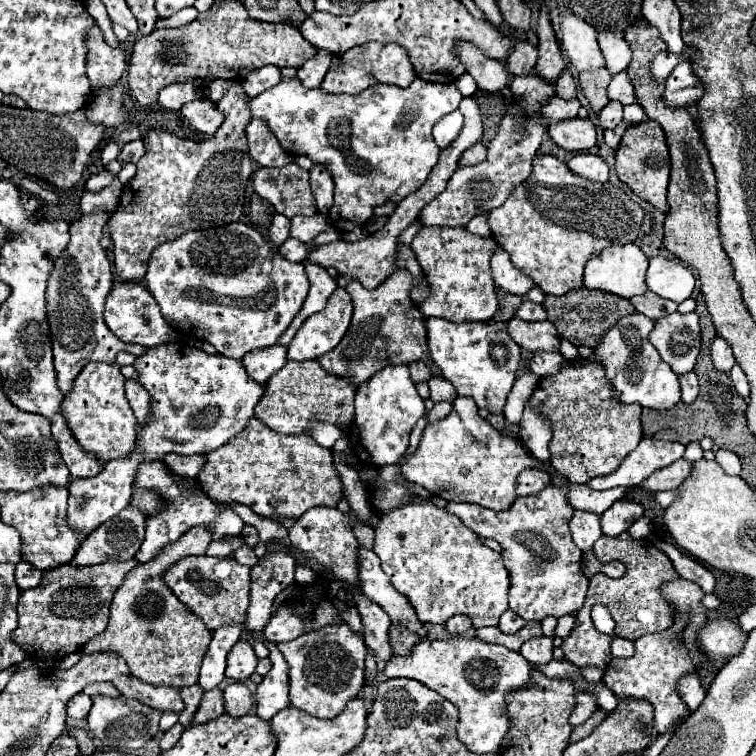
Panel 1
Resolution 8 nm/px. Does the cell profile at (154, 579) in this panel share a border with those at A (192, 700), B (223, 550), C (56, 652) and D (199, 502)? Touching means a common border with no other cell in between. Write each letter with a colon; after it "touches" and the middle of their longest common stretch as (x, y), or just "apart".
A: touches (188, 686)
B: touches (207, 547)
C: touches (108, 618)
D: touches (178, 539)

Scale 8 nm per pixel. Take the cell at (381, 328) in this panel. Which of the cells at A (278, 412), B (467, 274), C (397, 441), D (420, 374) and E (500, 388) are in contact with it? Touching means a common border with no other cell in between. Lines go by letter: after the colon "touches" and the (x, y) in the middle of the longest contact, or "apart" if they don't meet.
A: touches (335, 373)
B: touches (421, 312)
C: touches (381, 369)
D: touches (425, 362)
E: touches (428, 349)

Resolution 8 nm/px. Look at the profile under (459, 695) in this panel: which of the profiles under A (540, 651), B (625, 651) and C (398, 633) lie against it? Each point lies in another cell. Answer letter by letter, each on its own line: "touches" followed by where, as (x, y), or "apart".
A: touches (525, 659)
B: apart
C: touches (410, 652)

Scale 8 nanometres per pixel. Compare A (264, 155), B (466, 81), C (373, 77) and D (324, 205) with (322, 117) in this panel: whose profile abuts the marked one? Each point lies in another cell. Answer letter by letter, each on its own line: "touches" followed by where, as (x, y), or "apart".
A: touches (274, 135)
B: touches (458, 89)
C: touches (368, 87)
D: touches (332, 181)

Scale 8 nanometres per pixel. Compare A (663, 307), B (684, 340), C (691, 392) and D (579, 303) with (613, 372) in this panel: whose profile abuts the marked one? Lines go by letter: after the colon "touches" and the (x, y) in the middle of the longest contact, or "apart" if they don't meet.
A: touches (644, 315)
B: touches (658, 351)
C: touches (680, 387)
D: touches (612, 327)

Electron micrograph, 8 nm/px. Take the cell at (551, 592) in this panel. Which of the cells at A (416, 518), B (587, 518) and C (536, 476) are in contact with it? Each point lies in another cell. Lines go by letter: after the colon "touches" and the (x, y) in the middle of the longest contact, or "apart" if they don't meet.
A: touches (508, 579)
B: touches (571, 534)
C: touches (535, 493)

